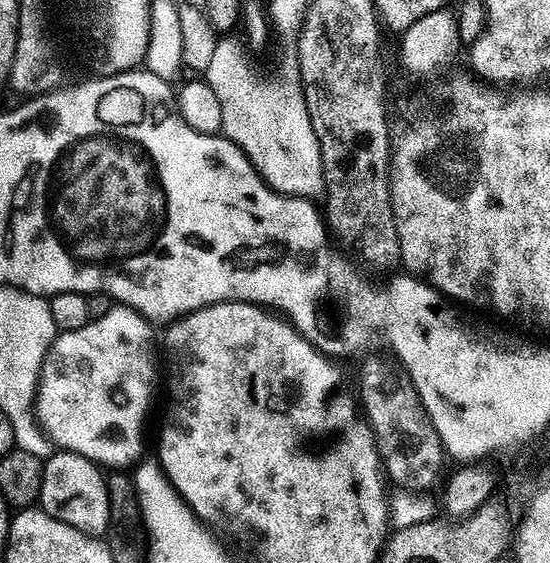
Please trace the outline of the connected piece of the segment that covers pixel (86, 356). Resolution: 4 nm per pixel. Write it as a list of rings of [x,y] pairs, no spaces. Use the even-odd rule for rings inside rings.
[[[124,304],[112,307],[100,318],[99,315],[92,317],[85,328],[77,328],[77,332],[62,332],[56,337],[43,362],[35,413],[44,434],[59,450],[72,450],[103,468],[127,468],[123,466],[130,467],[140,461],[143,421],[151,410],[151,397],[155,394],[155,354],[151,351],[153,326],[138,310]],[[59,354],[79,354],[79,370],[71,366],[69,359],[59,358]]]

